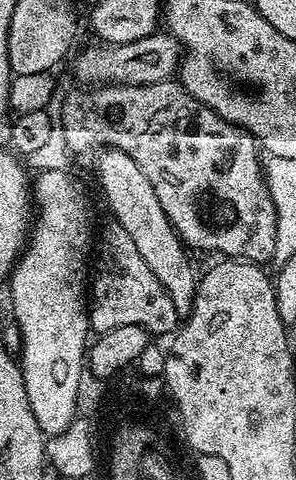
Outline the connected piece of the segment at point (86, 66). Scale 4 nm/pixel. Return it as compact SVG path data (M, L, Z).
M156 32L141 40L133 40L133 44L94 45L85 47L75 58L75 78L79 81L76 83L87 88L94 88L100 84L116 86L157 84L170 79L176 73L181 61L179 41L166 32Z

